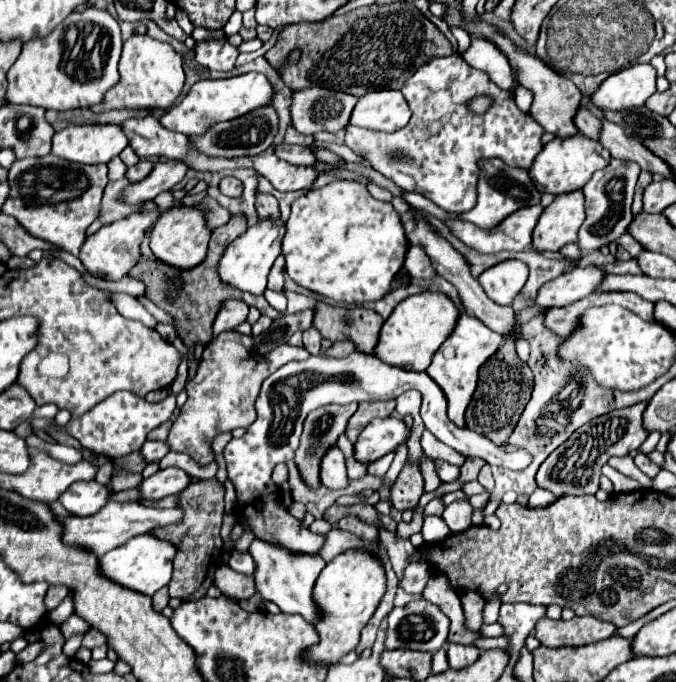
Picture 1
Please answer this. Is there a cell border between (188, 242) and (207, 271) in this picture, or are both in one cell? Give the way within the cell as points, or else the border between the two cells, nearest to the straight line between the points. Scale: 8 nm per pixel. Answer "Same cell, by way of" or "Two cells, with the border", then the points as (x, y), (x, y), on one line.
Two cells, with the border (157, 259), (164, 261), (166, 264), (173, 265), (174, 268), (184, 270), (200, 265), (205, 260), (212, 230)

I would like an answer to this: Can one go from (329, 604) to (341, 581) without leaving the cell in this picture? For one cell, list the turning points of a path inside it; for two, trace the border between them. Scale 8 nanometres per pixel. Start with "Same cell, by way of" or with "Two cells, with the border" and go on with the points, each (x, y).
Same cell, by way of (334, 591)

